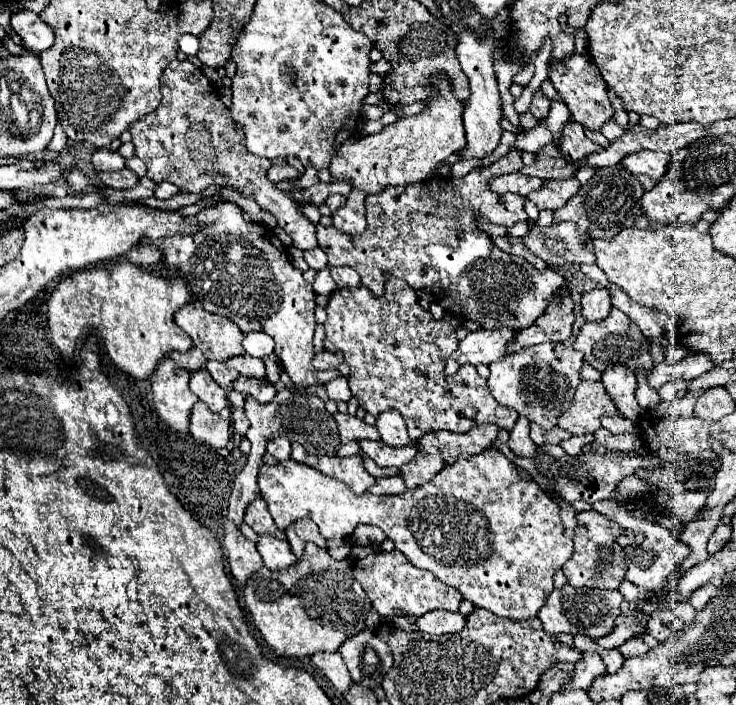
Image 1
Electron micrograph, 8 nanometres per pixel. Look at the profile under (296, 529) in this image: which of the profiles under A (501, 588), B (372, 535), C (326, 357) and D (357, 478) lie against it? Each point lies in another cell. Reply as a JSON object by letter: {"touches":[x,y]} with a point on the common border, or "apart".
{"A":{"touches":[312,521]},"B":"apart","C":"apart","D":"apart"}

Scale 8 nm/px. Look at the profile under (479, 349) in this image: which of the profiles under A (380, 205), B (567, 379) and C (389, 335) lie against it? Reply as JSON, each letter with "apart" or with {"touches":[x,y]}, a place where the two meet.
{"A":{"touches":[498,328]},"B":{"touches":[497,359]},"C":{"touches":[460,366]}}

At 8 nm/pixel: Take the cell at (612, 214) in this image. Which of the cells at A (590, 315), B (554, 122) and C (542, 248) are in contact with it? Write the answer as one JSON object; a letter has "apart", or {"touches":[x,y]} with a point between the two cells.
{"A":"apart","B":"apart","C":{"touches":[577,227]}}

